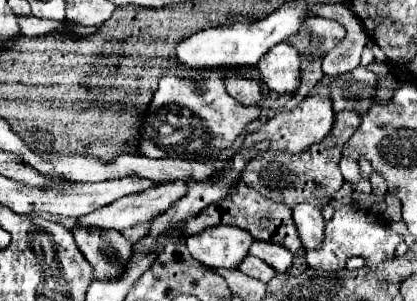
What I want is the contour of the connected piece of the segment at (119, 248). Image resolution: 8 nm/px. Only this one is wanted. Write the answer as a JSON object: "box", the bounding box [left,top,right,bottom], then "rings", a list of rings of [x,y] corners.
{"box":[71,226,133,280],"rings":[[[77,226],[71,232],[79,250],[93,266],[95,280],[115,280],[123,276],[133,250],[121,232],[101,230],[101,234],[97,234],[97,230],[77,230]]]}

